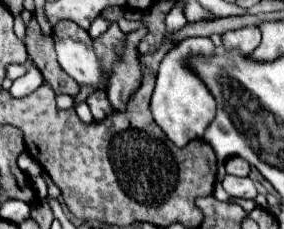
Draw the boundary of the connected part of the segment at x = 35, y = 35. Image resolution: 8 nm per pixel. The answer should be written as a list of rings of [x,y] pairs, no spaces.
[[[31,19],[27,25],[27,33],[25,33],[25,47],[27,47],[27,55],[29,59],[37,65],[37,69],[41,71],[45,83],[51,85],[51,89],[59,95],[71,95],[75,97],[79,93],[79,85],[77,81],[73,81],[73,77],[69,77],[57,63],[57,55],[55,55],[55,45],[53,45],[53,37],[45,35],[37,23],[37,19]]]

